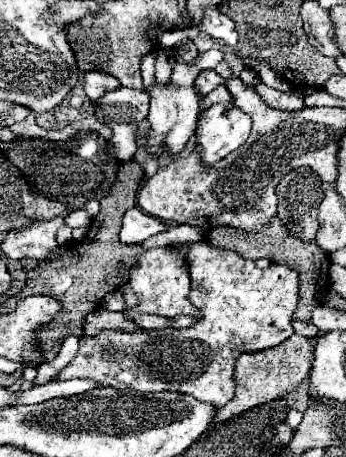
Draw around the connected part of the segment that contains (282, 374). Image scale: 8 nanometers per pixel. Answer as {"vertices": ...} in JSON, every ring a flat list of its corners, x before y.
{"vertices":[[293,335,289,339,285,339,281,345,271,347,271,349,263,349,263,351,253,351,253,353,243,353,241,357,237,357,235,361,235,397,221,409,217,409,215,417,213,417,213,425,217,423,225,423,227,419,241,415,243,411,285,397,287,393,291,393,309,373,311,369,311,339,301,337,301,335]]}

